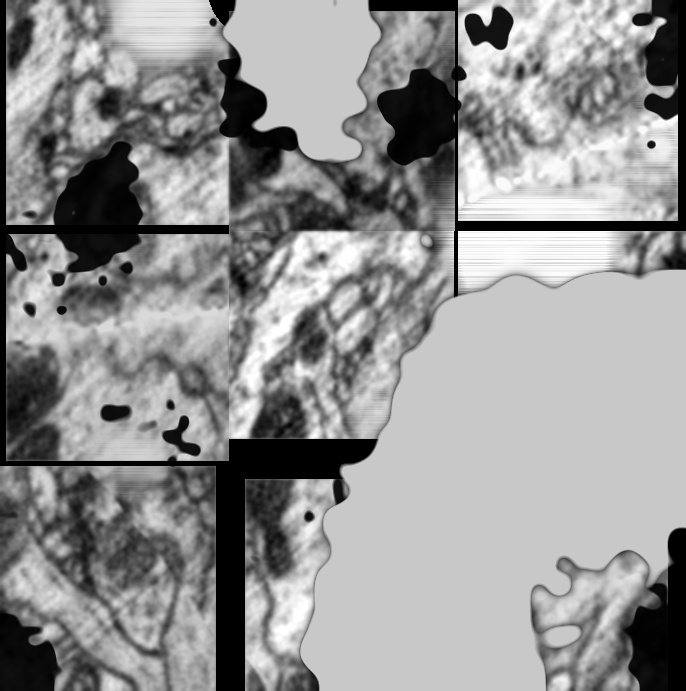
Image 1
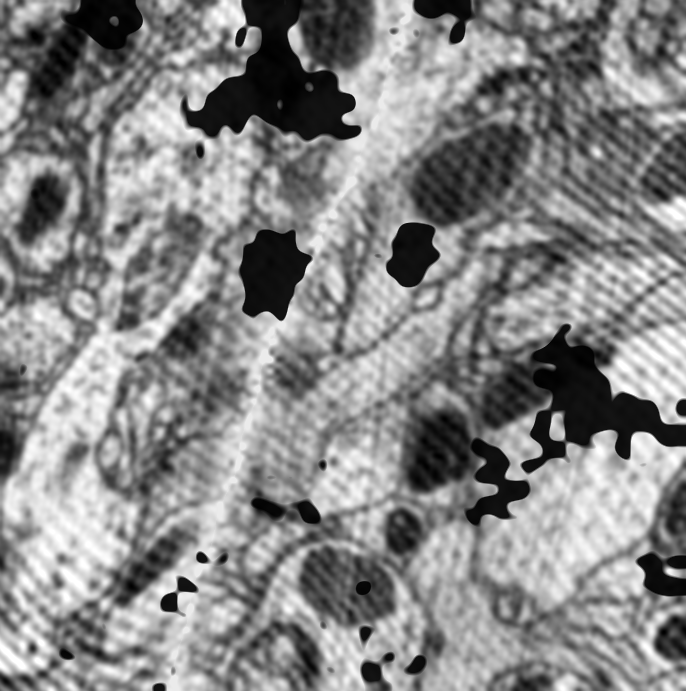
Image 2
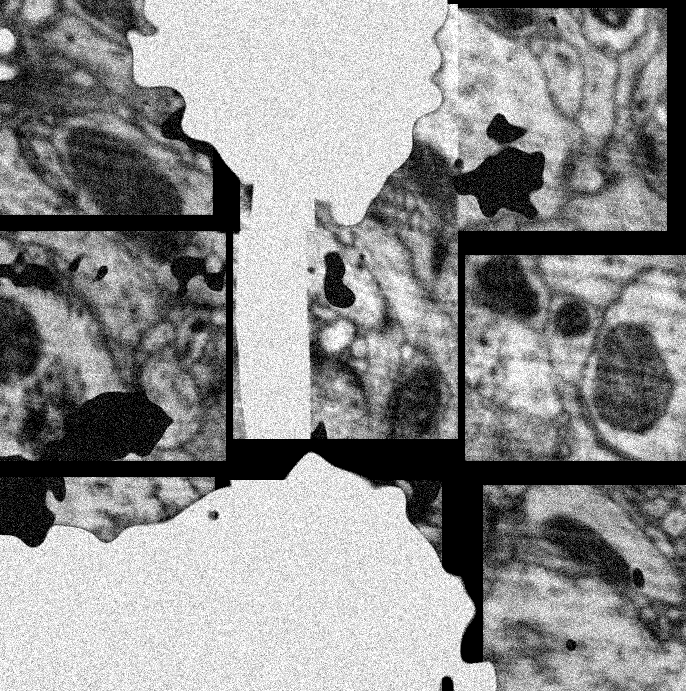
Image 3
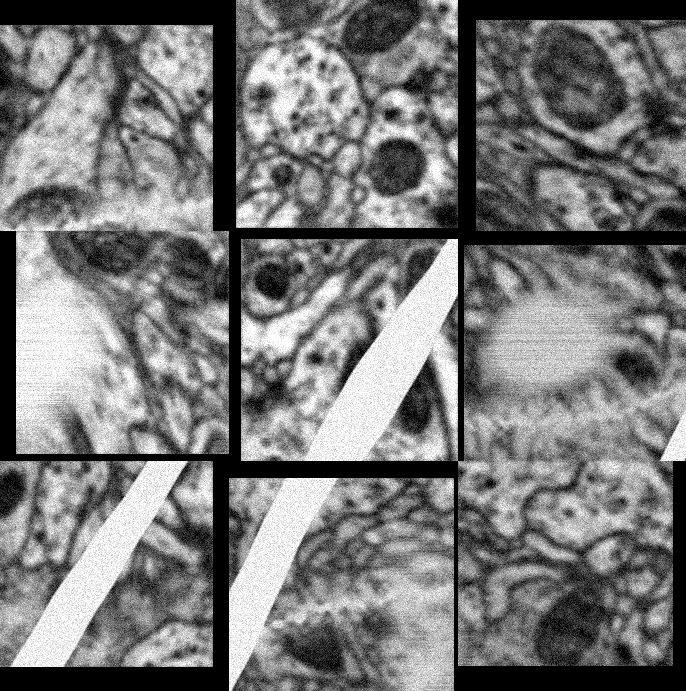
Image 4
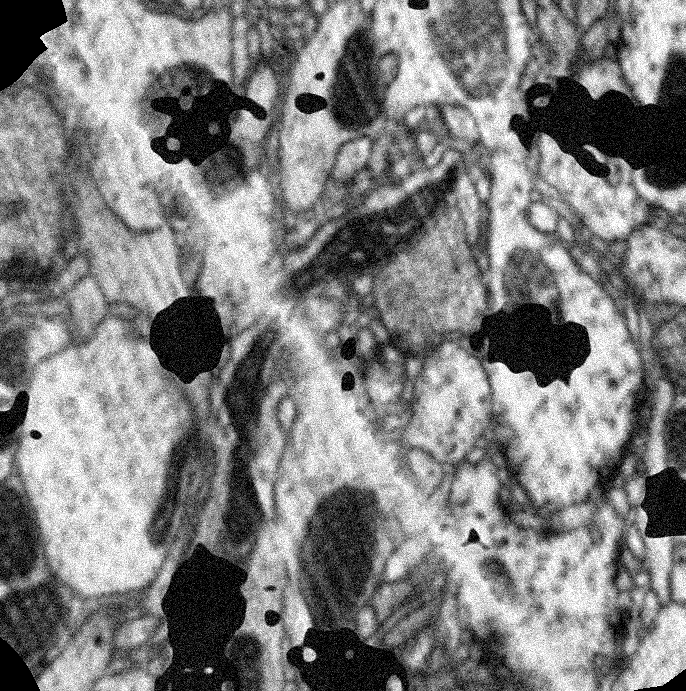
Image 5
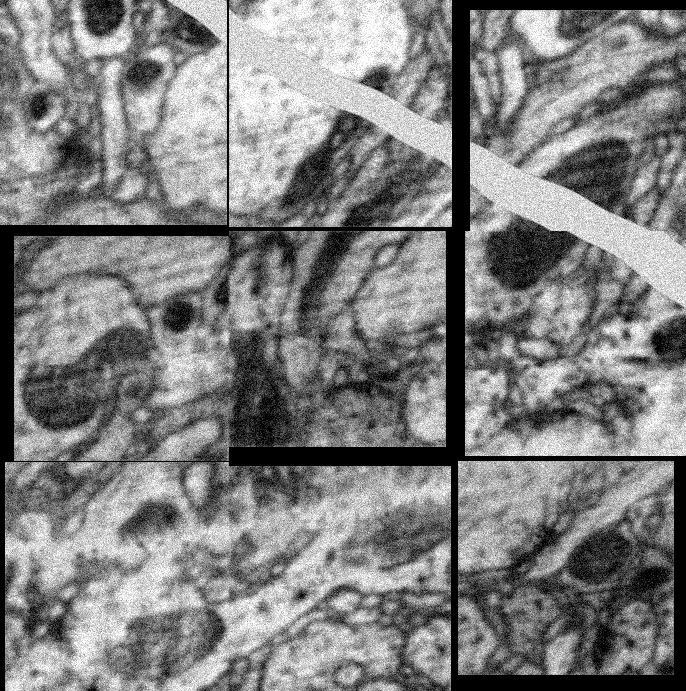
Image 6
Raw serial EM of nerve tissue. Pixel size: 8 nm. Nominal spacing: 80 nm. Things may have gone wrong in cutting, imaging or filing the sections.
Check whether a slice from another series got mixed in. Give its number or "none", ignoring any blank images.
4

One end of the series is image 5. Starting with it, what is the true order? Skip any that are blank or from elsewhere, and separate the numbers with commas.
5, 6, 3, 2, 1

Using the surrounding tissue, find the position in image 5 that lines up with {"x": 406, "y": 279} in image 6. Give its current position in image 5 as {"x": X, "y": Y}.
{"x": 320, "y": 417}

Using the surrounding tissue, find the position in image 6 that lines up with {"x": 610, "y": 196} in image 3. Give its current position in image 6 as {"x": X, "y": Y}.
{"x": 102, "y": 209}

